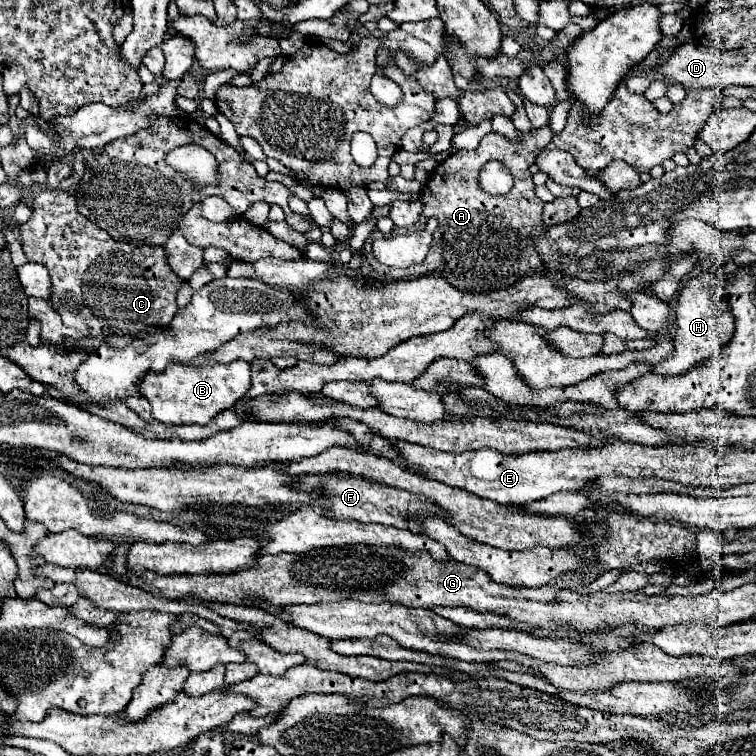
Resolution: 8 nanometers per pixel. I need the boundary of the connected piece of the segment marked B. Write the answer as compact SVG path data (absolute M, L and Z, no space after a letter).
M236 359L228 365L182 365L172 363L166 371L148 371L142 381L136 385L146 399L152 403L152 417L162 423L172 425L206 425L214 419L220 411L230 409L238 399L246 397L250 389L250 363L244 359Z

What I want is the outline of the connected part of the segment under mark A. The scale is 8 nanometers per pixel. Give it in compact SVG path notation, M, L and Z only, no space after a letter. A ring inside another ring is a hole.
M546 125L542 129L520 131L520 141L512 142L500 133L488 133L480 147L474 151L458 151L450 155L446 161L438 163L434 173L430 175L424 189L428 189L428 205L436 207L438 229L434 231L434 241L430 245L426 261L422 261L422 271L410 269L392 269L382 265L374 253L372 243L382 239L380 231L374 231L364 243L364 257L372 265L372 269L384 277L392 279L414 279L420 275L442 273L448 283L464 291L492 291L514 285L528 271L540 271L542 261L536 253L532 235L542 233L542 207L544 201L536 197L532 173L528 167L534 163L534 147L548 145L552 141L552 127ZM490 159L505 160L505 166L514 177L514 187L506 195L490 195L480 189L478 175L484 163Z

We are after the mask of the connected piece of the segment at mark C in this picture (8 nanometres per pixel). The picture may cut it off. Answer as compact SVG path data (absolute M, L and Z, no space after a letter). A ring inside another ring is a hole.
M46 189L34 197L32 217L20 225L20 243L28 261L42 263L52 279L48 303L62 317L64 337L132 333L150 325L166 327L176 315L176 291L184 281L170 269L162 245L136 247L112 239L78 213L70 191Z

